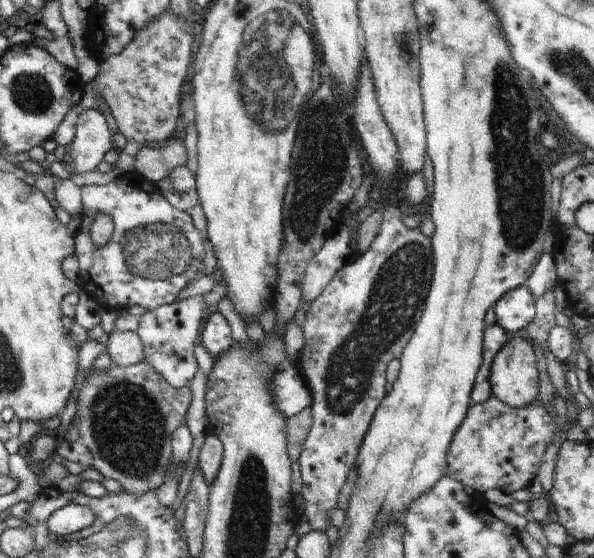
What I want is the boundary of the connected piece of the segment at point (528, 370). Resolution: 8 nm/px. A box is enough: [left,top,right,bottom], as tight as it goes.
[489,337,538,408]

